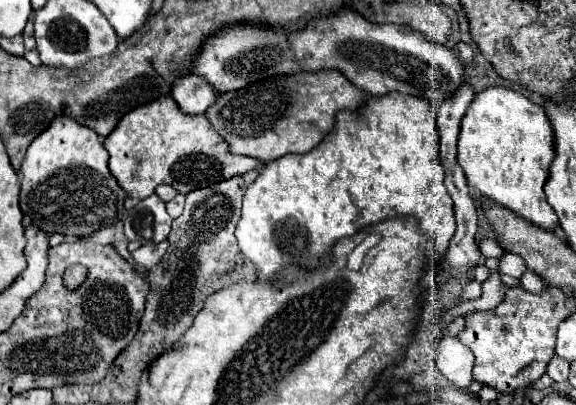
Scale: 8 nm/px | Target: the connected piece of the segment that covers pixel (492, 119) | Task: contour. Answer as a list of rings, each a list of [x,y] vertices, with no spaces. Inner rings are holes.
[[[508,86],[484,88],[474,96],[462,118],[458,136],[458,164],[470,188],[528,222],[552,230],[558,218],[544,194],[552,158],[554,132],[542,106],[532,104],[524,94]]]

